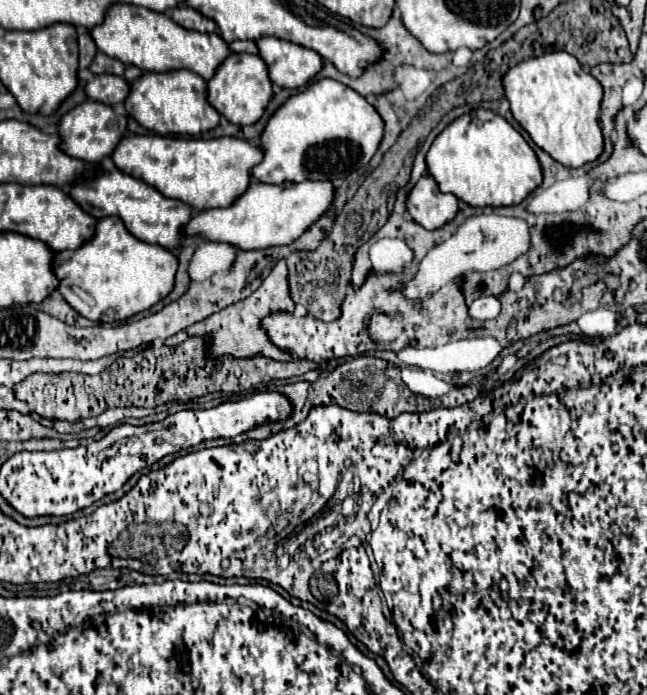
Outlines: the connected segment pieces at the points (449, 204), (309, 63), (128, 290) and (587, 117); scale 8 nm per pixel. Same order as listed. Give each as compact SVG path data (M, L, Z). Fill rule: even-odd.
M423 174L409 194L407 212L427 230L437 230L455 218L459 200L453 194L443 194L431 174Z
M259 38L257 46L277 86L301 88L323 68L323 60L315 50L281 38Z
M115 216L101 218L97 224L97 230L95 230L95 236L87 244L83 244L79 250L65 250L65 252L55 254L55 274L61 280L59 292L81 316L101 322L101 324L123 322L143 310L149 310L161 298L169 296L175 288L177 266L179 266L179 260L173 252L165 250L163 246L147 244L147 242L135 238L125 228L125 224Z
M551 52L521 62L505 74L503 86L513 118L551 158L563 166L581 168L601 156L603 132L599 126L599 112L603 86L589 72L583 72L575 56L567 52Z

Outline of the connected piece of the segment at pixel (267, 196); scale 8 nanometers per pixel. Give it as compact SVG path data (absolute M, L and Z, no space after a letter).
M253 180L247 192L229 208L213 208L199 212L183 228L187 236L201 236L205 240L227 242L243 250L259 250L269 246L283 246L295 242L307 228L311 228L335 200L335 188L329 180L303 180L299 184L263 184Z

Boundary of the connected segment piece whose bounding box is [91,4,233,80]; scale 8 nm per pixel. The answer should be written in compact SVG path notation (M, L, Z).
M115 4L109 8L105 22L91 30L91 36L101 52L123 64L133 64L145 72L191 70L205 80L211 80L215 70L233 54L229 44L217 34L201 34L175 24L167 14L131 4Z

